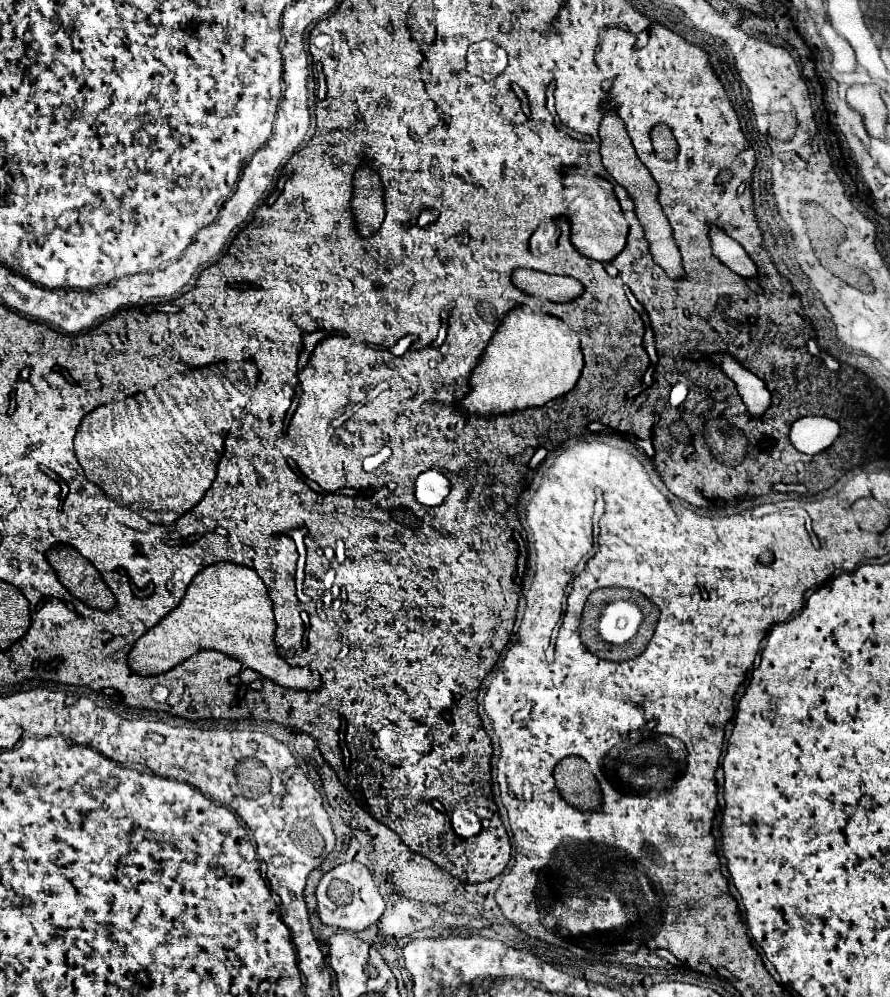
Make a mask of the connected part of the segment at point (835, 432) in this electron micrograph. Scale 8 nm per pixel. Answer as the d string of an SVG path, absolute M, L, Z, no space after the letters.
M805 416L793 422L791 442L803 454L819 454L841 436L839 422L825 416Z

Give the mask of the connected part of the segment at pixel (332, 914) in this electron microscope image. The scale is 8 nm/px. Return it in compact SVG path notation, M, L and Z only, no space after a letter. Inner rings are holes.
M347 862L327 872L321 878L315 894L317 894L321 922L347 932L359 932L369 928L381 918L385 910L385 900L379 894L377 884L373 882L373 876L361 862Z

